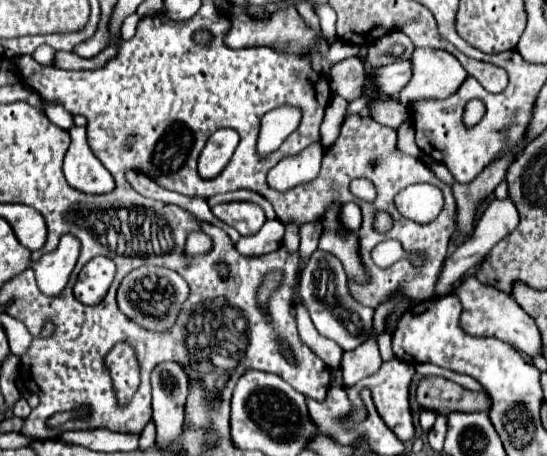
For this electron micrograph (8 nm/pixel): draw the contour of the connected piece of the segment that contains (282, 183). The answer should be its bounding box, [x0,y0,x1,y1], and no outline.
[268,145,322,191]

